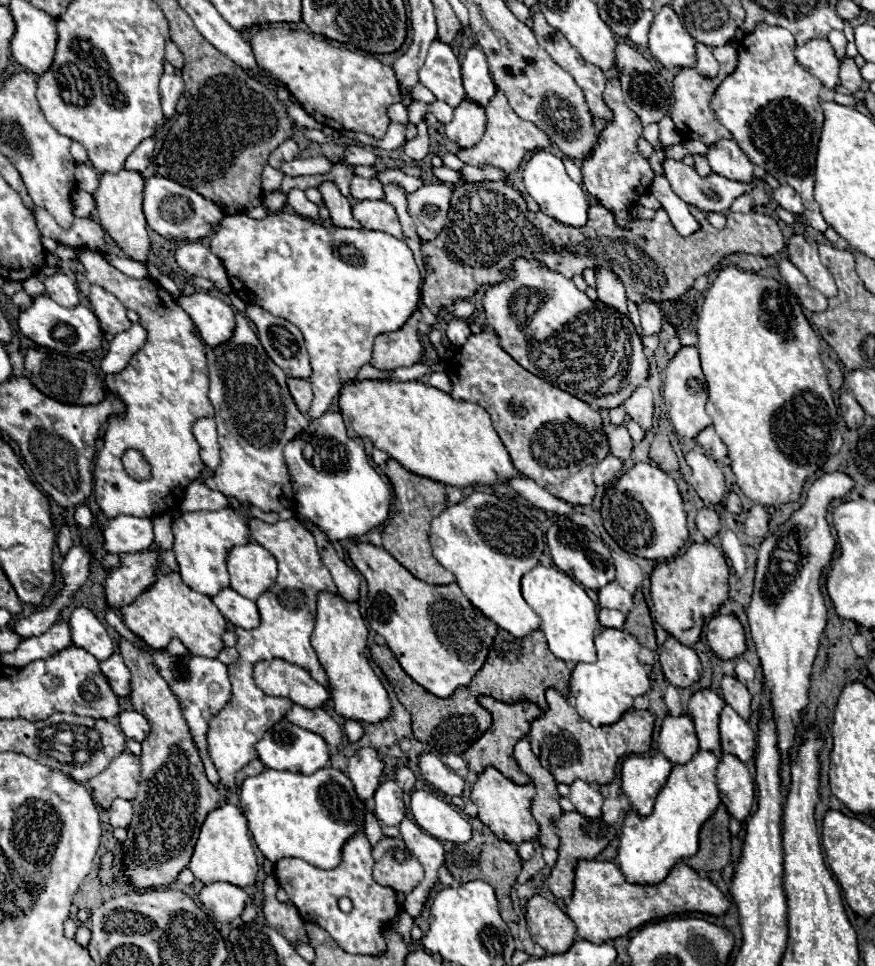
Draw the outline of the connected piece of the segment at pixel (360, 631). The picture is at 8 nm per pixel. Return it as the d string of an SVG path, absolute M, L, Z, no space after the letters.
M318 592L318 614L312 632L312 648L318 654L330 682L330 694L334 698L334 708L344 718L360 722L380 722L390 714L388 692L374 674L366 656L368 628L358 612L356 602L344 600L338 592Z

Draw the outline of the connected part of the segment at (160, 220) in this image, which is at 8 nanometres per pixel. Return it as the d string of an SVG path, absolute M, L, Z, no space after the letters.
M150 176L144 188L144 216L148 226L164 238L170 240L202 240L206 238L222 220L224 212L212 200L200 196L196 190L186 188L164 176Z

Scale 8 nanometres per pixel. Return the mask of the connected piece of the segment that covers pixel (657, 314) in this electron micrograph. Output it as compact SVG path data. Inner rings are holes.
M644 302L638 308L640 308L640 320L642 320L644 334L646 336L660 334L660 320L662 320L660 306L658 304L652 304L652 302Z

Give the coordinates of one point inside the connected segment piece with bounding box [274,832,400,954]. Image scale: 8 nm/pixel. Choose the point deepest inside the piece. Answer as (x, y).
(315, 893)

